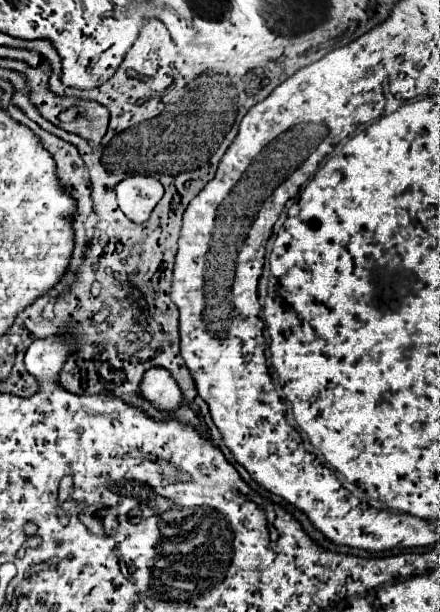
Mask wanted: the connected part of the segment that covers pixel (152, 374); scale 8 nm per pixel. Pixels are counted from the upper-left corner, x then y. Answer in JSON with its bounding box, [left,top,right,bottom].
[140,367,184,411]

